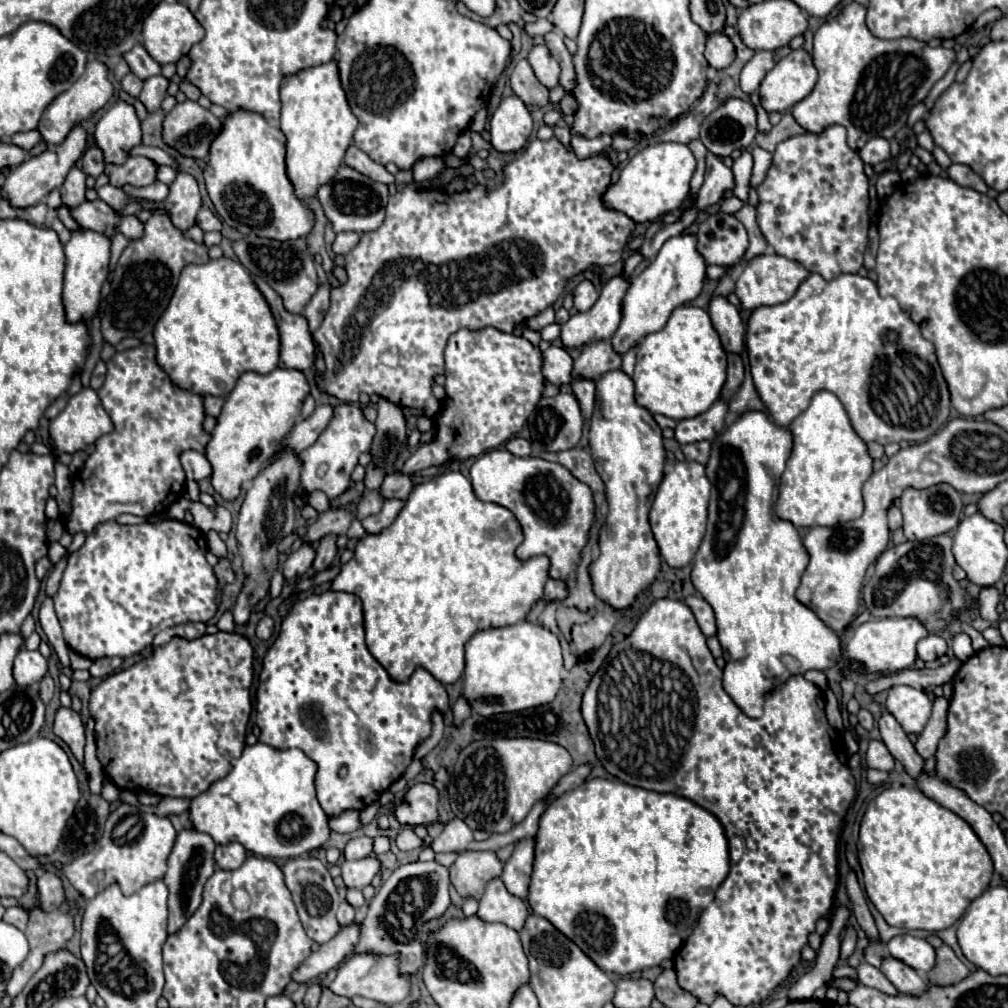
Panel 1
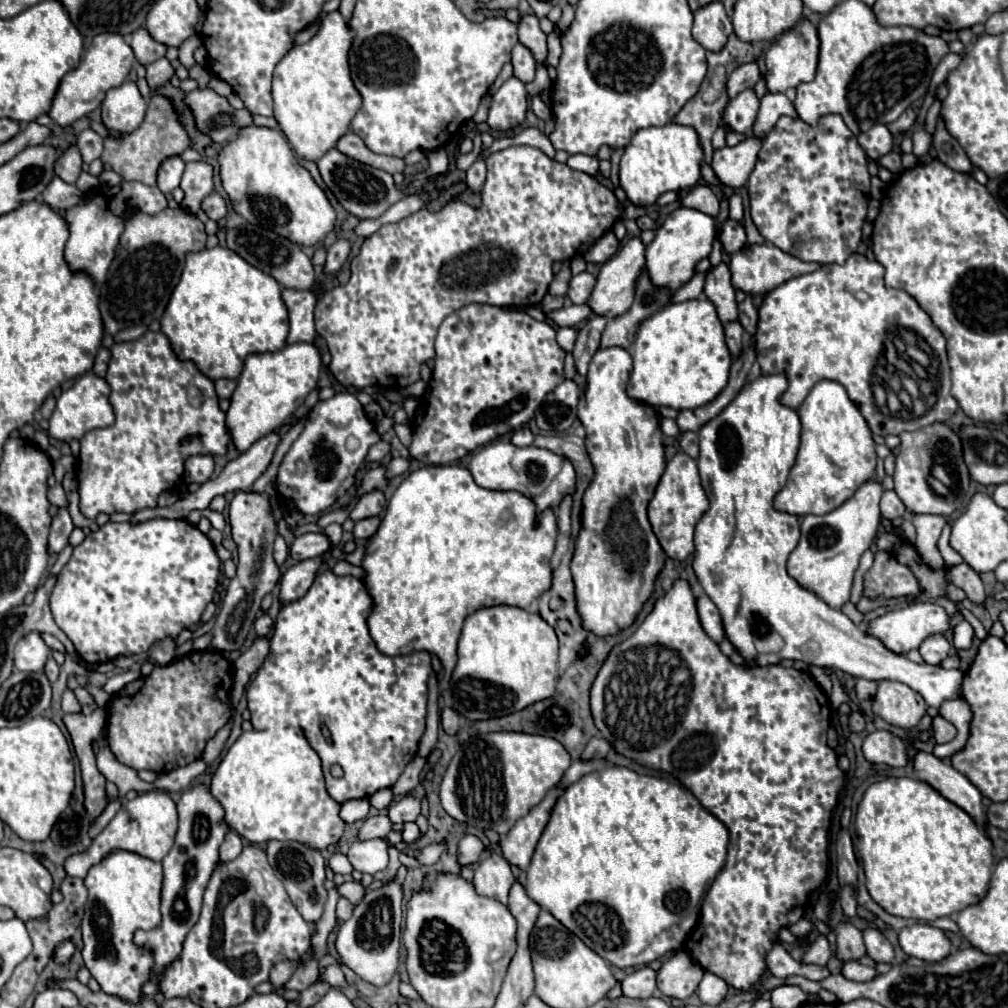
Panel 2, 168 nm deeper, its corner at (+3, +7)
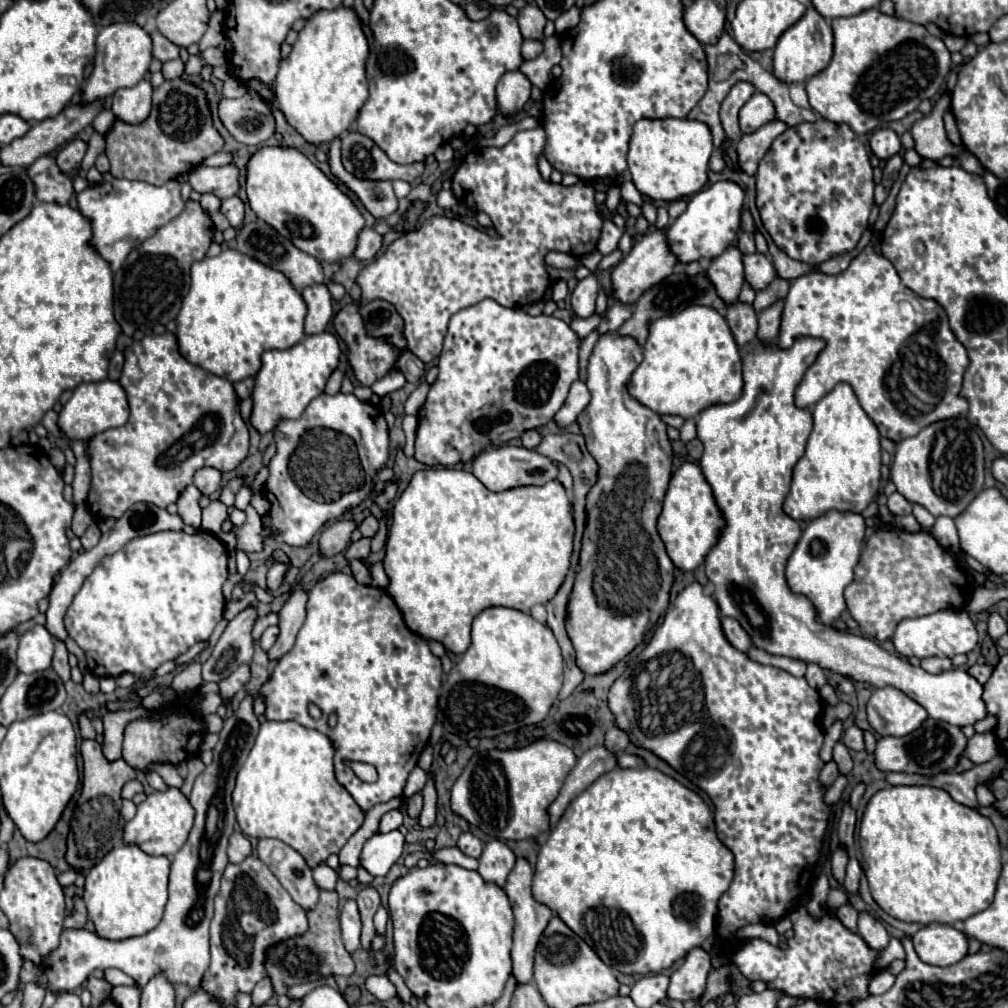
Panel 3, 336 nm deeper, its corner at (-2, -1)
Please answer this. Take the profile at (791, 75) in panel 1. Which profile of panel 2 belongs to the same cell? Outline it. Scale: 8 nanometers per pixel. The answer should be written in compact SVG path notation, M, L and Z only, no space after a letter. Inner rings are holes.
M802 19L794 29L786 31L770 49L766 51L766 87L768 93L784 93L790 87L798 87L800 83L808 83L816 75L818 65L818 33L816 27Z

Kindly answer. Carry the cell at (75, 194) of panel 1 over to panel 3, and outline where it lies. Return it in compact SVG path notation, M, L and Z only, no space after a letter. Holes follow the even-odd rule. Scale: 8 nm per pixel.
M81 139L69 141L59 153L57 153L57 165L67 175L77 175L77 167L81 165L81 159L87 151L87 143Z

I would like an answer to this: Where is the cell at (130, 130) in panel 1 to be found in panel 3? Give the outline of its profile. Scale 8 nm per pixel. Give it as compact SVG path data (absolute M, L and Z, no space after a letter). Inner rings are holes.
M147 79L139 81L135 87L117 89L111 99L111 111L125 123L143 123L151 111L151 93L153 87Z

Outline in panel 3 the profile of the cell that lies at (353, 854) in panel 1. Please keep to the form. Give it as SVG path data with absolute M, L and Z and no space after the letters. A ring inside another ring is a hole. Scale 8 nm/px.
M391 809L381 817L379 823L379 833L389 833L393 829L399 829L403 823L403 811L401 809Z

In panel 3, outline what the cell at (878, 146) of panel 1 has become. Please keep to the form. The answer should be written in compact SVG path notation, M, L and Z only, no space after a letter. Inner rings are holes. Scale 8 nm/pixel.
M877 129L871 135L871 149L879 159L891 159L901 151L899 135L893 129Z

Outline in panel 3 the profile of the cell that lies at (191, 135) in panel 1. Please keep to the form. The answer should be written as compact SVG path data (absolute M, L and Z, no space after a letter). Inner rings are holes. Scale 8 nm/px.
M253 95L221 99L219 117L229 133L245 145L259 145L275 135L275 117L271 109Z

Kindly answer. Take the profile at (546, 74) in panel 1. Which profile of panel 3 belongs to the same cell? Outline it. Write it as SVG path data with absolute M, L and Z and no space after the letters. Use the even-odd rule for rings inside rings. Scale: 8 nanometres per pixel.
M525 5L523 9L519 9L517 21L519 21L521 35L525 39L543 39L543 27L547 19L541 13L541 9L537 9L535 5Z

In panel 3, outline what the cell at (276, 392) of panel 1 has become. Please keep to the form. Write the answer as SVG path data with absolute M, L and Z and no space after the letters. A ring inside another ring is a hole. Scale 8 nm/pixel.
M329 331L305 335L305 339L289 349L271 349L263 353L261 371L255 377L251 425L259 433L273 431L281 419L297 419L305 407L323 393L329 375L339 365L339 337Z

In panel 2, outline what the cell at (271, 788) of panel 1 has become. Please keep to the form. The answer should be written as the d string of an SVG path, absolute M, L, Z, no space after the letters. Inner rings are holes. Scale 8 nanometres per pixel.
M292 727L278 731L244 731L216 767L210 781L210 793L224 807L222 821L250 843L298 841L314 849L326 849L330 843L336 843L340 839L346 827L338 817L340 803L330 799L330 795L326 793L320 757L308 745L306 737Z

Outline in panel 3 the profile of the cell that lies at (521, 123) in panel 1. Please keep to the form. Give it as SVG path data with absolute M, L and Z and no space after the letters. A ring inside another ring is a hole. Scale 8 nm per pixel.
M509 71L497 85L497 101L503 115L513 115L523 109L531 97L531 81L521 71Z

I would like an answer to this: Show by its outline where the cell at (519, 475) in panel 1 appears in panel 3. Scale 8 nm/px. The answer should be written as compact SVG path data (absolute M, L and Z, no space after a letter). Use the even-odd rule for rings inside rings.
M505 443L495 447L488 447L473 459L473 475L491 491L505 491L519 485L543 485L557 477L557 467L551 459L539 455L533 449L515 447Z

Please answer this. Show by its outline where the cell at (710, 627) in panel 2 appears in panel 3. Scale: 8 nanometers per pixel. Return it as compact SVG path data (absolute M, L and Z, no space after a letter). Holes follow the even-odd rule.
M723 617L723 631L725 631L725 637L729 639L729 643L739 649L739 651L749 651L753 647L751 643L751 637L745 633L745 629L739 625L737 619L733 617Z

